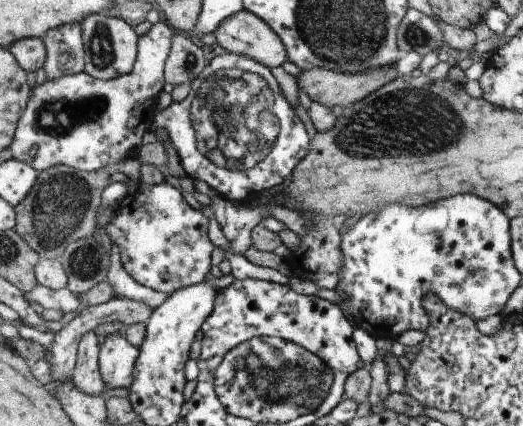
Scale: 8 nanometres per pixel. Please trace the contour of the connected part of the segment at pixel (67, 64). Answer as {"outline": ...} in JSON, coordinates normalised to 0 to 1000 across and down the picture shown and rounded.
{"outline":[[[134,54],[99,66],[82,89],[90,108],[84,164],[90,185],[161,169],[161,92],[157,54]]]}

